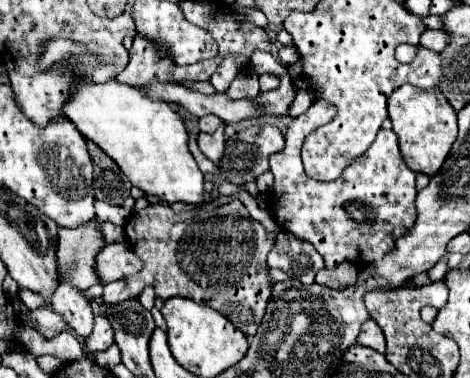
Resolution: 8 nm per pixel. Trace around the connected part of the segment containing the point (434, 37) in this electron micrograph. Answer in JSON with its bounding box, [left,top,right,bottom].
[420,29,452,53]

